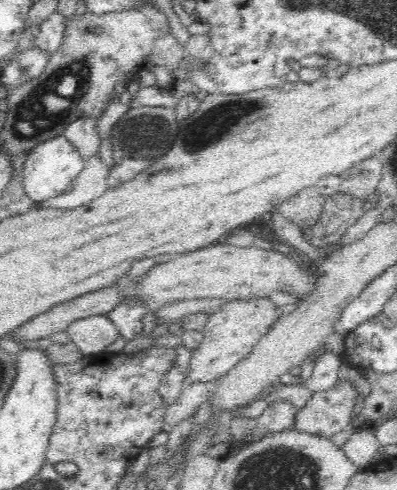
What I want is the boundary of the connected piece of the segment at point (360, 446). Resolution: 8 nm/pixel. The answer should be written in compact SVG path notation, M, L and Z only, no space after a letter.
M354 427L351 437L342 445L345 455L362 470L373 465L373 457L380 446L376 436L366 427Z

